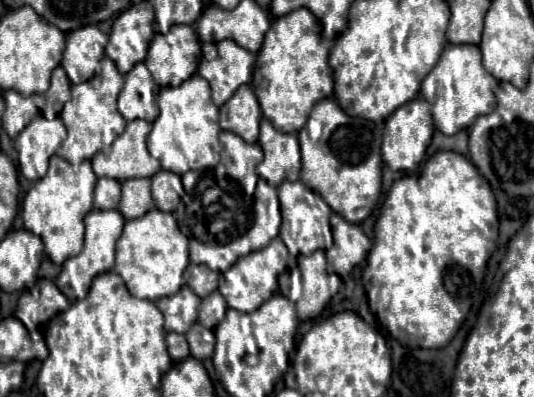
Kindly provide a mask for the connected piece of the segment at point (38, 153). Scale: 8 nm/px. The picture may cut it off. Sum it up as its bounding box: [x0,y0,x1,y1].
[16,115,66,181]

